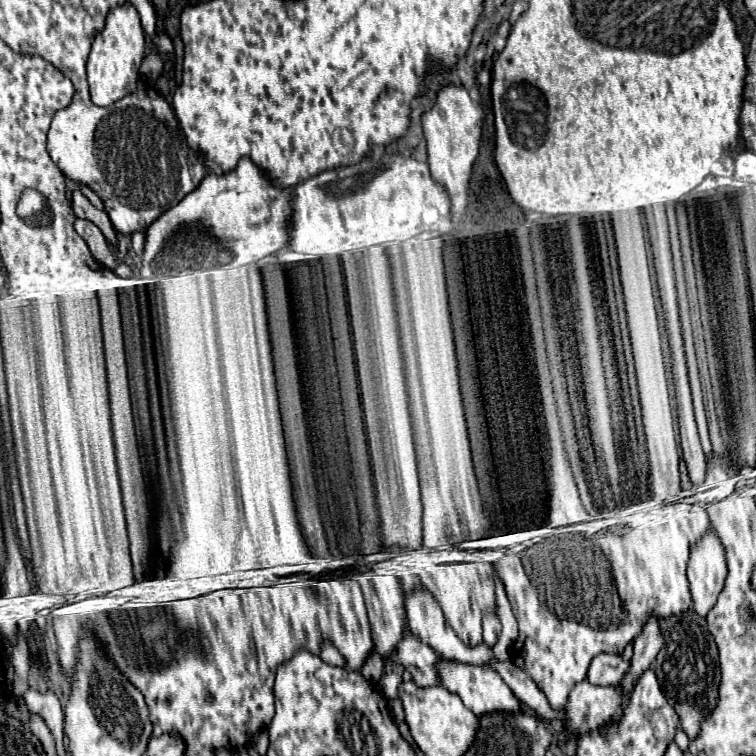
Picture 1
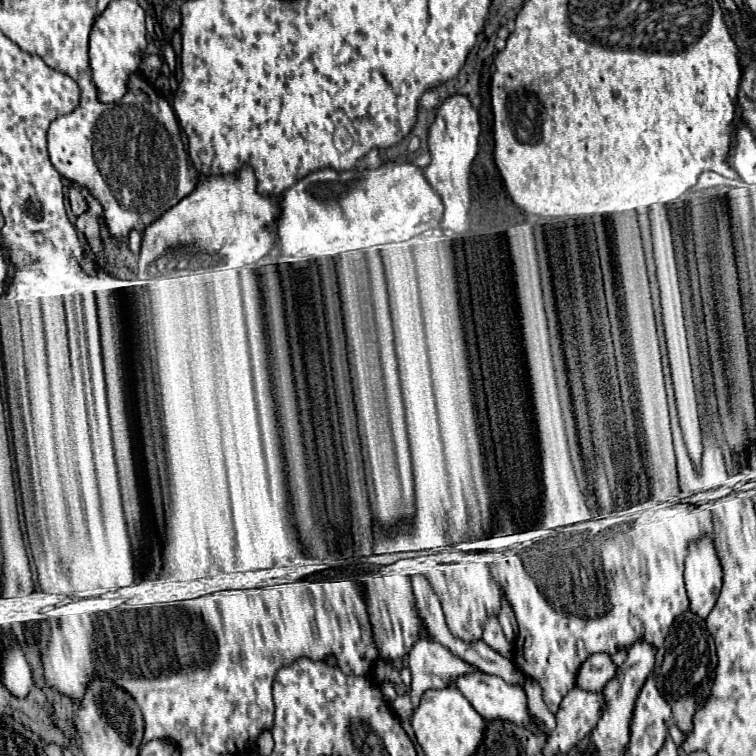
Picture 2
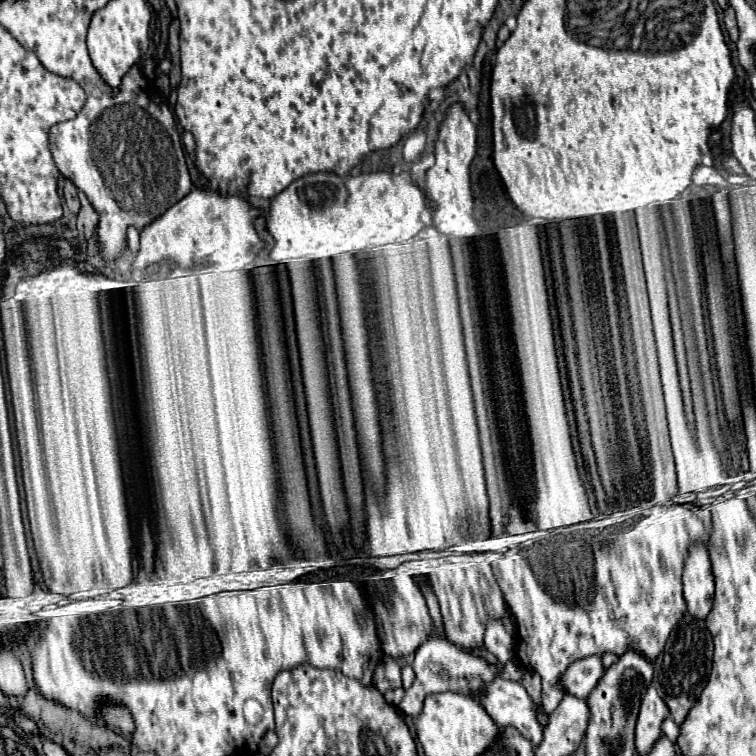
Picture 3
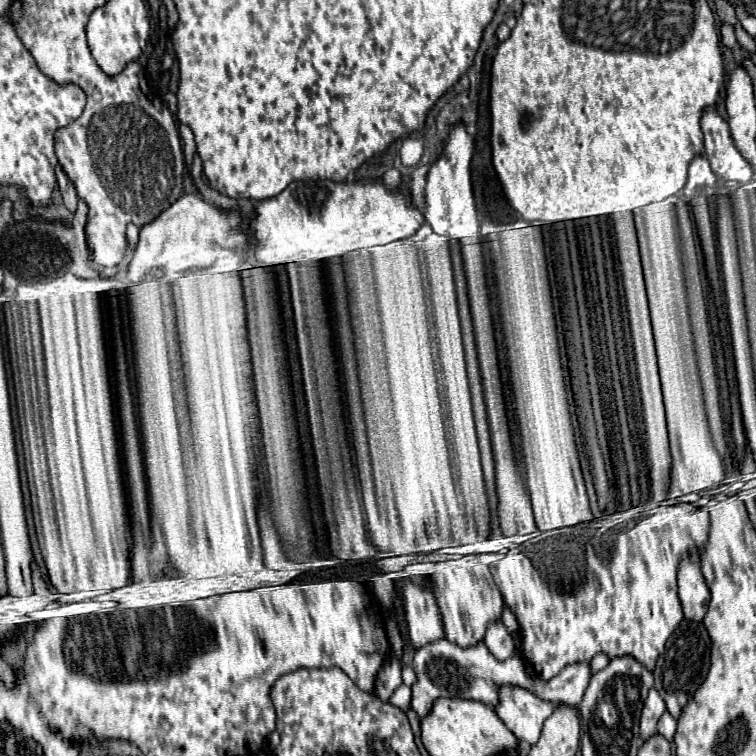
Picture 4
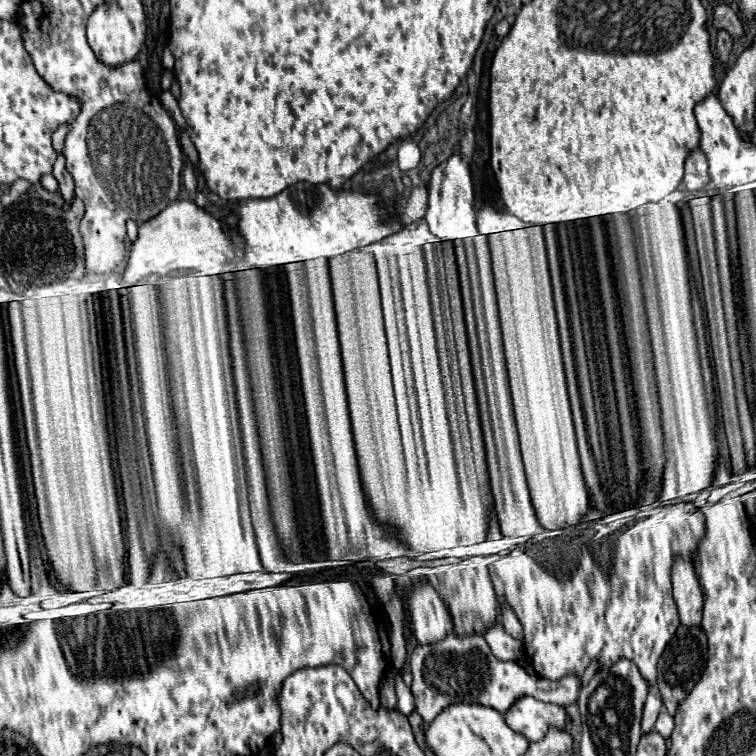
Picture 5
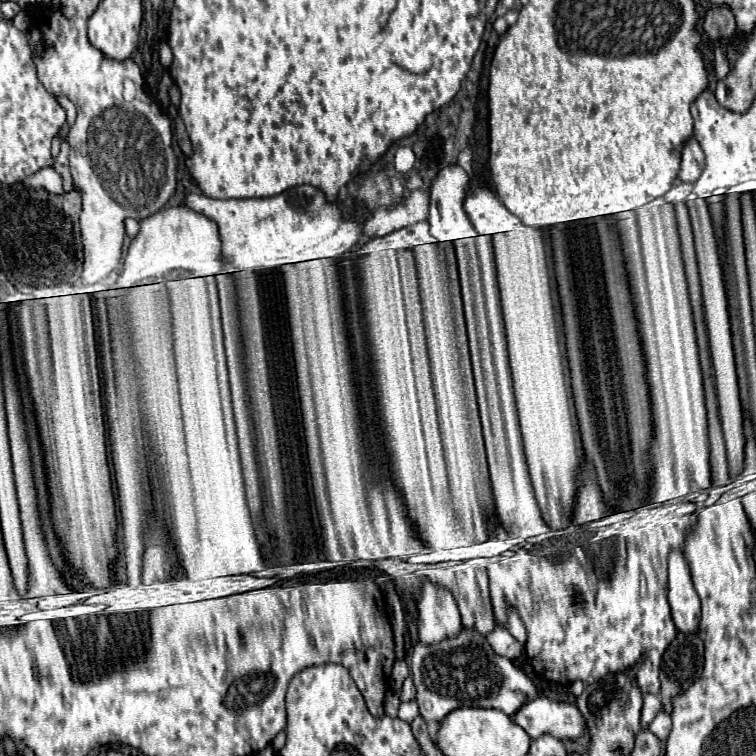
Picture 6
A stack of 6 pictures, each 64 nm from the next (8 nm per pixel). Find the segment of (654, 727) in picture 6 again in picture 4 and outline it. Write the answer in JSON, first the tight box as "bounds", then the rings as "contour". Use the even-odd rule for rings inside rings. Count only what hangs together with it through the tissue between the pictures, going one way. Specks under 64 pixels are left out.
{"bounds":[658,712,676,742],"contour":[[[664,712],[664,716],[660,718],[658,732],[660,732],[666,740],[670,740],[670,742],[672,742],[672,738],[674,738],[674,734],[676,734],[676,720],[674,720],[668,712]]]}

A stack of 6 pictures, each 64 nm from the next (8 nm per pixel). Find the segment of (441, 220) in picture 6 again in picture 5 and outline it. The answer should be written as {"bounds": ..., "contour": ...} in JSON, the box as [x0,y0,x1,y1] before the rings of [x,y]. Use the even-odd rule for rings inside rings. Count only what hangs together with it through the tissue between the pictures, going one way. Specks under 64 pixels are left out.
{"bounds":[424,150,478,240],"contour":[[[454,150],[454,154],[446,162],[438,164],[432,170],[432,176],[428,182],[428,196],[430,196],[430,204],[424,220],[428,222],[430,232],[434,236],[438,236],[440,240],[464,240],[478,234],[476,210],[474,210],[474,188],[470,180],[470,168],[462,158],[462,150]]]}

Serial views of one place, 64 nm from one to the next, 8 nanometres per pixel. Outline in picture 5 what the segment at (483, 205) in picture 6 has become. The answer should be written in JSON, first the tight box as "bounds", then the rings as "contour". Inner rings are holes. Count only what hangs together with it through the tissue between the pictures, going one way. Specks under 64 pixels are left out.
{"bounds":[478,206,526,236],"contour":[[[482,206],[478,212],[478,232],[488,236],[492,232],[504,232],[504,230],[516,230],[516,228],[524,228],[526,224],[522,220],[518,220],[516,216],[508,214],[508,212],[498,212],[492,206]]]}

